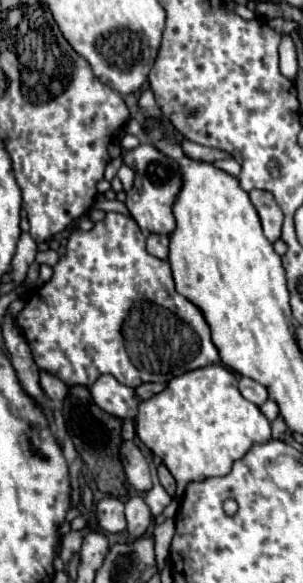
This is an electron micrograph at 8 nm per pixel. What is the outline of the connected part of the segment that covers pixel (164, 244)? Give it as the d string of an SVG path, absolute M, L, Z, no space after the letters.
M147 235L147 251L155 255L157 259L167 259L169 257L169 237L165 235Z

